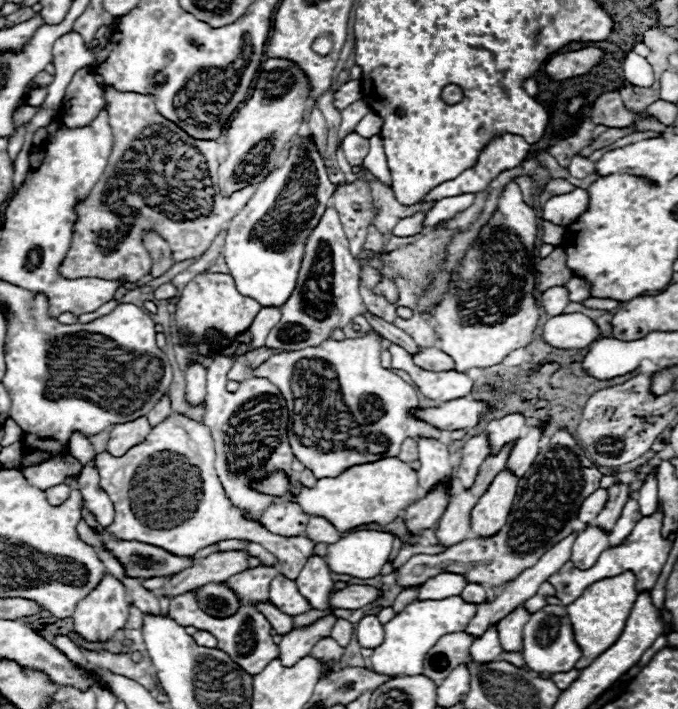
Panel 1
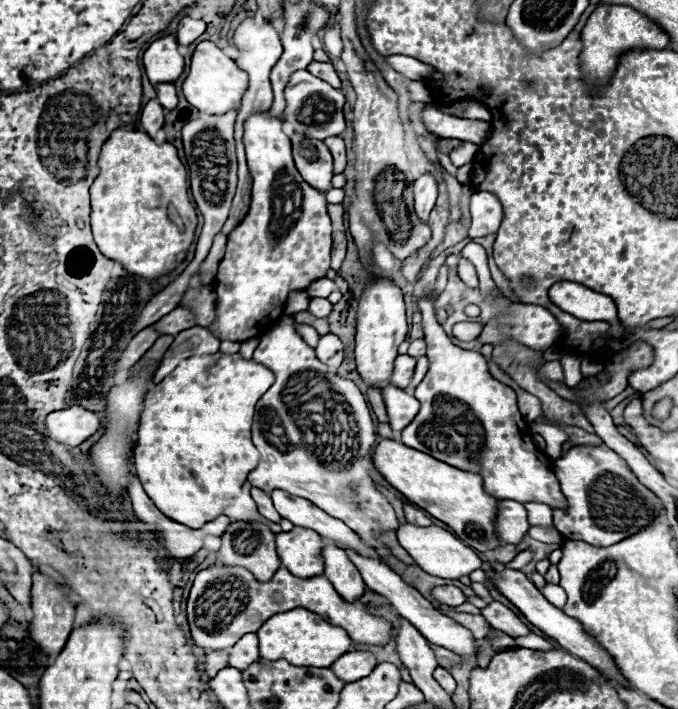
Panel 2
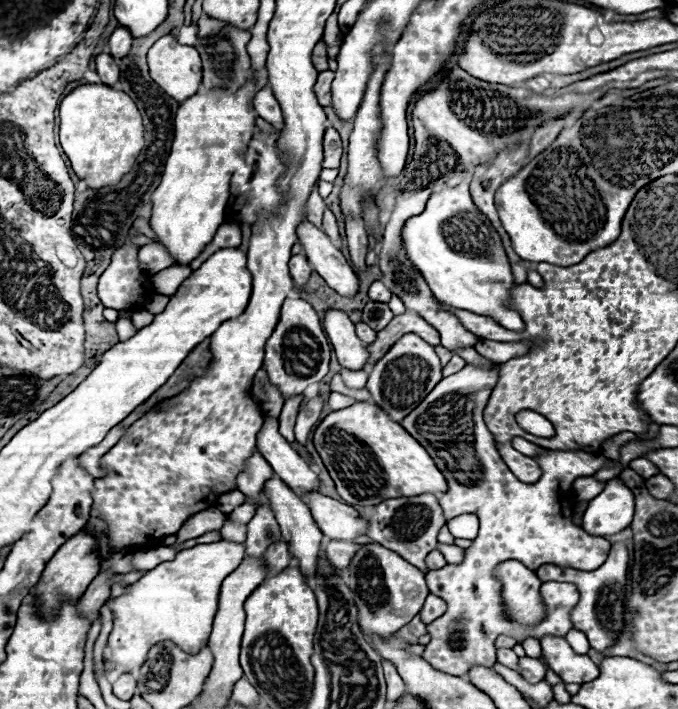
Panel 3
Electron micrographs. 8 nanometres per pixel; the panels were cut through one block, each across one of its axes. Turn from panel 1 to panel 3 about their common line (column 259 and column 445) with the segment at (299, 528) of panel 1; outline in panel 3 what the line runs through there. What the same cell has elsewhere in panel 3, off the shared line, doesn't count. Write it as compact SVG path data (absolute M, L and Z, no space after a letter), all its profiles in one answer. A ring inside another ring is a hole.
M434 494L402 496L402 498L384 500L376 506L372 506L366 536L370 536L374 542L398 552L400 556L404 556L404 560L408 560L422 572L428 572L424 558L428 552L432 552L436 548L436 536L444 524L446 524L446 516L442 514L442 508Z

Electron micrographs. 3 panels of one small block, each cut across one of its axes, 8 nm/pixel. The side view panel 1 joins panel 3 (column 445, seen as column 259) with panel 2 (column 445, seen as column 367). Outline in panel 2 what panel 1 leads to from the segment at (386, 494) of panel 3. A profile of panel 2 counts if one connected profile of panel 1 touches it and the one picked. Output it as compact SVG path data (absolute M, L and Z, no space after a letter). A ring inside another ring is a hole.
M380 440L372 452L372 466L384 480L396 488L410 504L426 510L430 516L448 524L460 540L478 552L488 552L500 546L494 534L494 516L498 500L482 490L482 478L472 472L448 466L424 452L418 452L398 440Z

